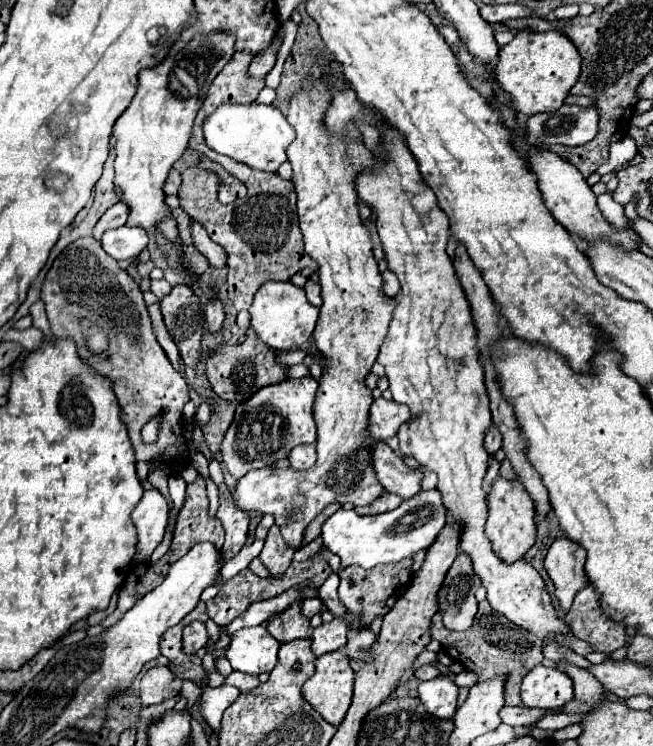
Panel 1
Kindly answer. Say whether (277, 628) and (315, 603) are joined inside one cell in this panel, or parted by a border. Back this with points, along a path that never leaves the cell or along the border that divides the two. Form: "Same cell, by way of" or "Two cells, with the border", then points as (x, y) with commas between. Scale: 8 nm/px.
Two cells, with the border (302, 601), (301, 612), (305, 617), (310, 619)

